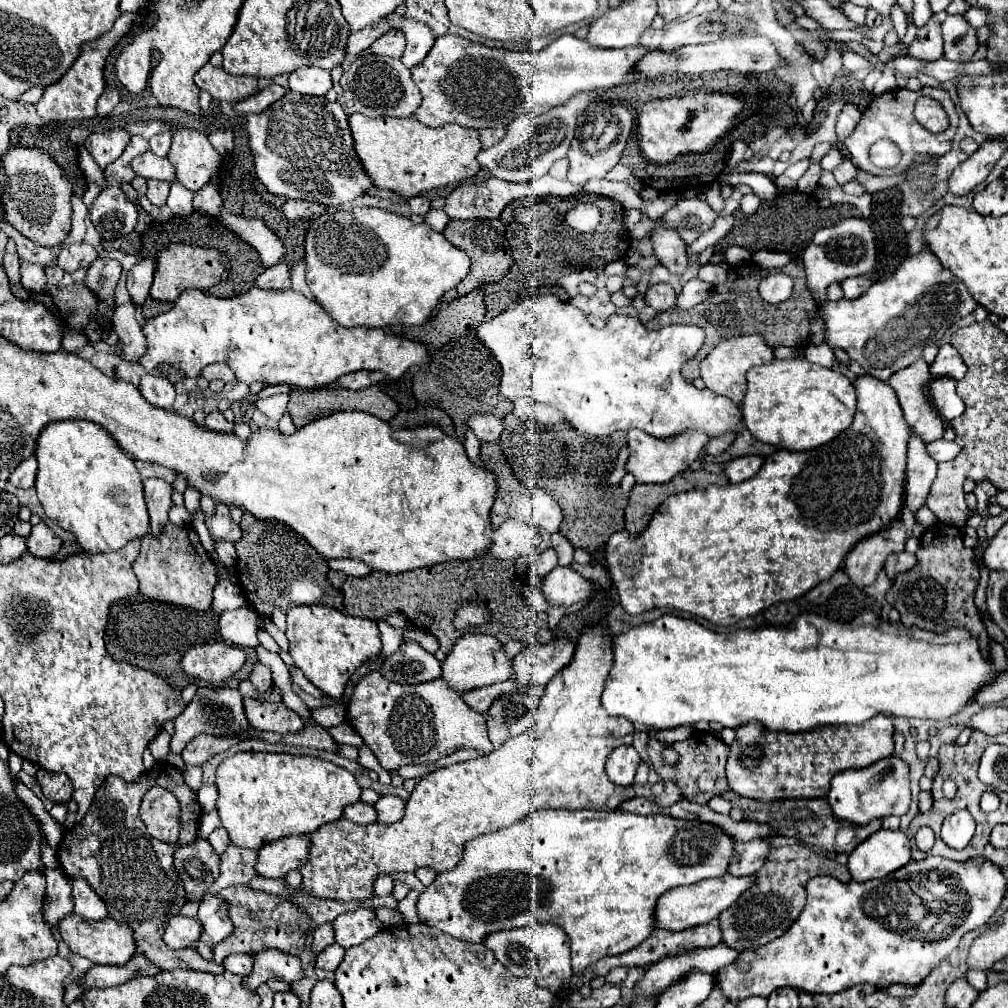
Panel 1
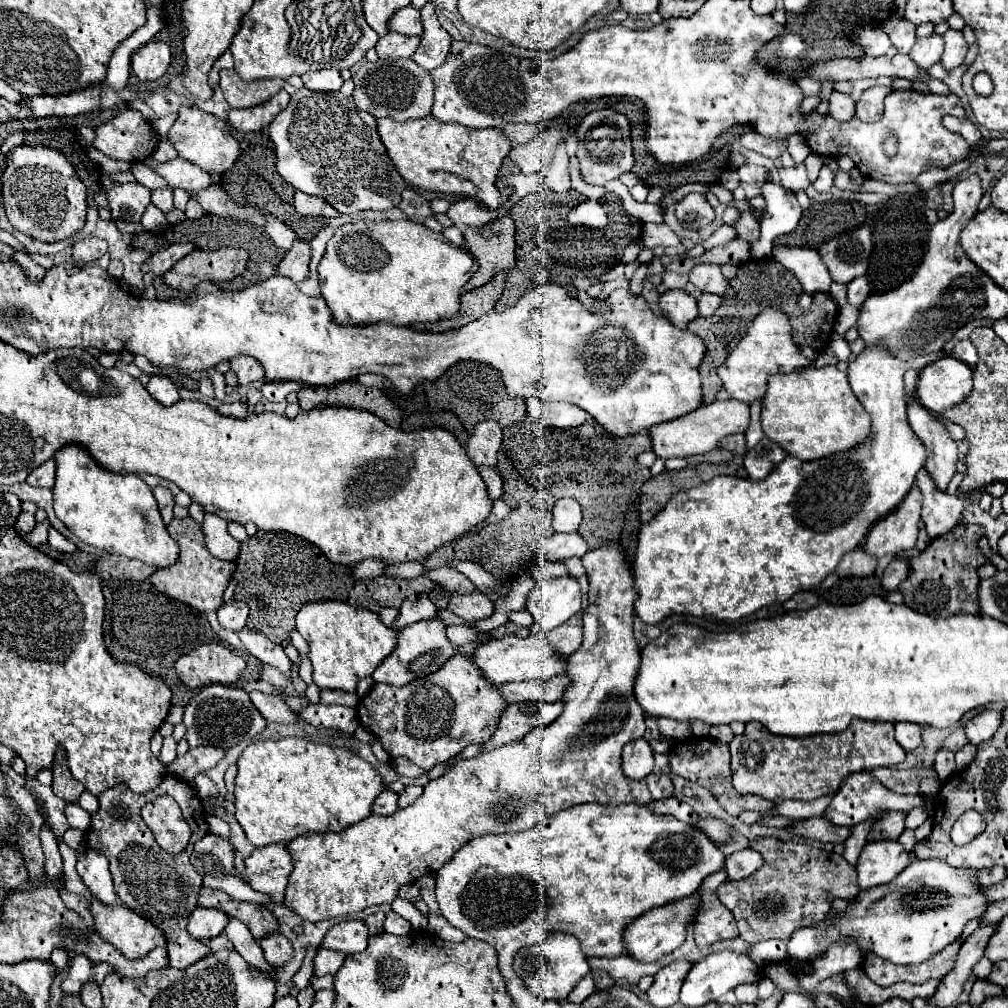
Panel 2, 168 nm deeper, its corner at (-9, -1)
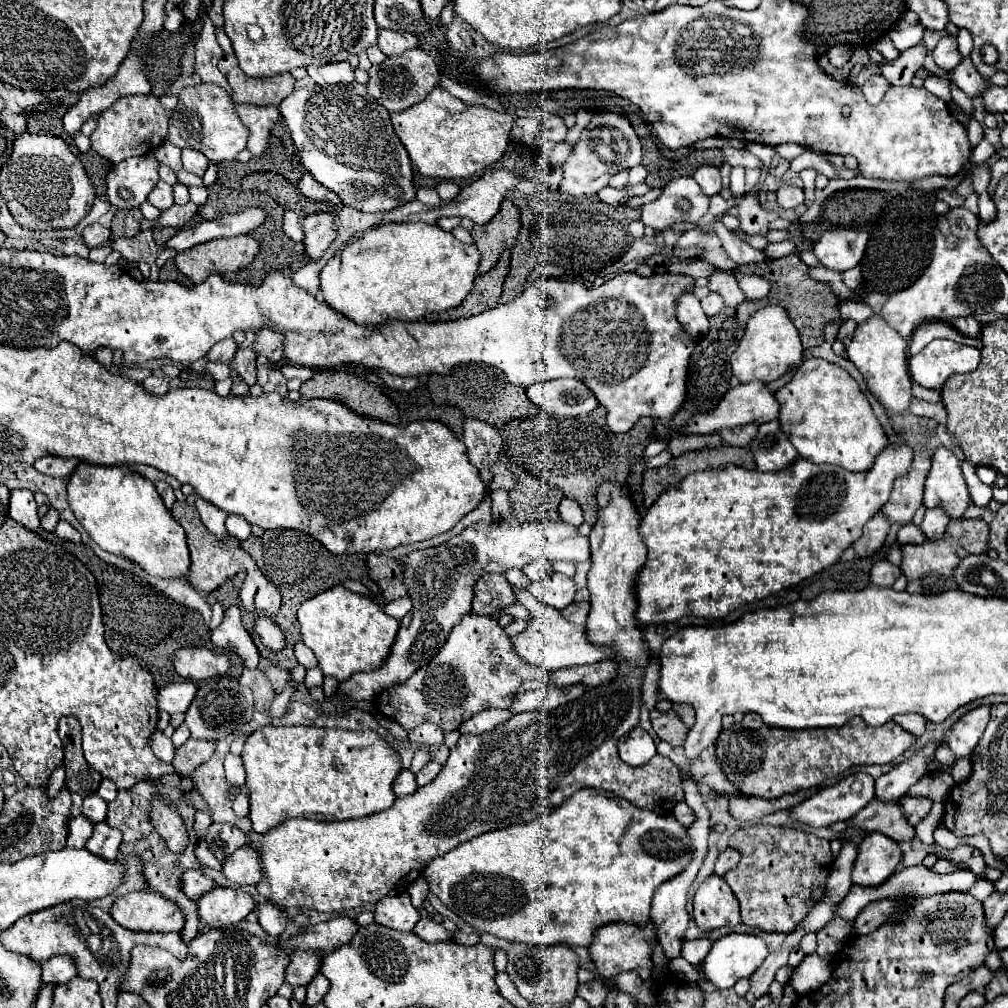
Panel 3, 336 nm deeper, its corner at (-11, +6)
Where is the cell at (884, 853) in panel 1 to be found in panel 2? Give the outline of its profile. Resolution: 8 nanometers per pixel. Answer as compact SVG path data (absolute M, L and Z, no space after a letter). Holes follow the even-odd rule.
M897 841L867 843L855 865L859 889L871 889L893 881L909 863L909 853Z

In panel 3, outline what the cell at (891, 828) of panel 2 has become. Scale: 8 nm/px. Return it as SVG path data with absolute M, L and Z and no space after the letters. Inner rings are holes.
M905 796L903 800L899 800L899 806L903 808L903 814L909 824L917 824L923 816L927 816L931 804L933 802L929 798L919 798L919 796Z

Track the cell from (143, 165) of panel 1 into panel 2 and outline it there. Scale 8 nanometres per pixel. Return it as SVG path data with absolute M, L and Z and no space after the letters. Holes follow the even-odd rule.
M153 159L145 161L149 167L153 167L163 179L167 179L169 187L181 187L185 191L199 191L203 187L213 185L209 173L205 173L201 167L197 167L195 163L187 161L187 159L173 159L169 163L163 163L161 167L157 167L157 163L153 163Z

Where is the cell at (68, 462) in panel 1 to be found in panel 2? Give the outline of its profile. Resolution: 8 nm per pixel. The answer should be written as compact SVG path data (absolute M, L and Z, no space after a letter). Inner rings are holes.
M71 445L63 447L55 455L55 461L55 513L83 543L113 555L139 559L155 569L165 569L177 563L177 541L167 533L157 509L157 501L139 475L107 471L99 467L87 451Z

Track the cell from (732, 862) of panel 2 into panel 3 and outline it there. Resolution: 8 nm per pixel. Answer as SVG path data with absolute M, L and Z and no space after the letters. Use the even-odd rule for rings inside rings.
M727 848L719 854L719 860L715 864L715 874L723 876L725 872L729 872L731 868L735 868L739 864L739 852L735 852L733 848Z

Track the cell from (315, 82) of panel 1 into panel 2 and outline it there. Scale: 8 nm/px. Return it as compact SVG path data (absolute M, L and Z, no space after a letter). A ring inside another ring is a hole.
M321 69L321 71L309 71L301 75L303 83L311 91L339 91L343 85L341 73L337 69Z

